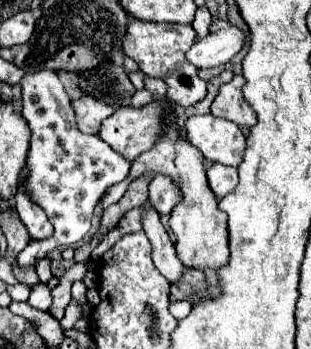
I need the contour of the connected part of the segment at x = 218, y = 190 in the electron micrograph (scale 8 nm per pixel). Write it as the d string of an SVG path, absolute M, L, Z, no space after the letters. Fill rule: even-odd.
M212 163L206 171L208 175L208 185L212 189L212 193L222 199L226 197L238 183L238 169L236 167L228 167L228 165L220 165L220 163Z

